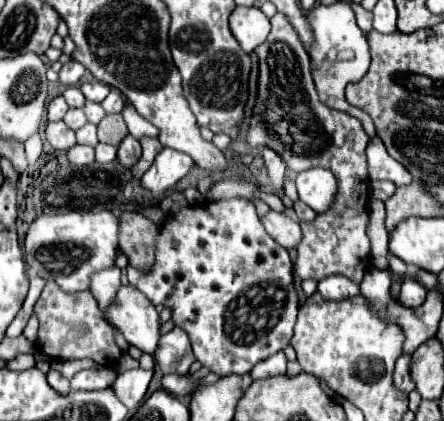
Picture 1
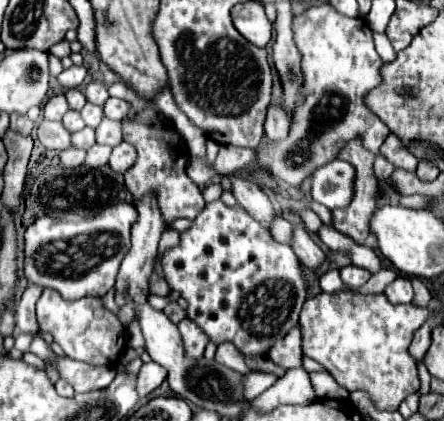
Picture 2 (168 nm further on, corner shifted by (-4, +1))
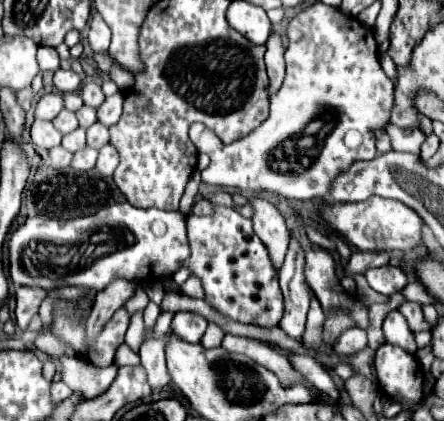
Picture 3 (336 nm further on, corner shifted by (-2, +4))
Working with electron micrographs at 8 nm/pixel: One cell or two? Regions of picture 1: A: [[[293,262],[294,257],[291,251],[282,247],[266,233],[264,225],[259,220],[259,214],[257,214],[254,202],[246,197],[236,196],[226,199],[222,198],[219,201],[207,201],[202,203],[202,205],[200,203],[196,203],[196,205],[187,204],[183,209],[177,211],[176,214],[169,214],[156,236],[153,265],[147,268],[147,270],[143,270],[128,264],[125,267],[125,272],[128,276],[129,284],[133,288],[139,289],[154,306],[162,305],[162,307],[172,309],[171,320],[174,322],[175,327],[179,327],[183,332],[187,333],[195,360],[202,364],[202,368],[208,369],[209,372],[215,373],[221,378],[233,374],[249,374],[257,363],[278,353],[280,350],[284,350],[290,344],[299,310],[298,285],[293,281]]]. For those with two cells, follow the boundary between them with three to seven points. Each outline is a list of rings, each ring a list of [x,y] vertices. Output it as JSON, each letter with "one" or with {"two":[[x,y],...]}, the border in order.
{"A":"one"}

